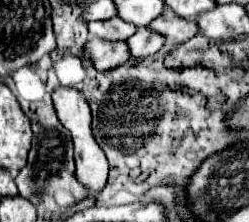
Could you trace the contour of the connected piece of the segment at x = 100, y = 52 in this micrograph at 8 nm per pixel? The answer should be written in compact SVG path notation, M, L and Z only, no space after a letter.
M89 38L85 44L85 50L89 52L89 60L97 72L115 70L117 66L125 64L131 58L125 42L109 42L109 40L99 40L99 38Z

